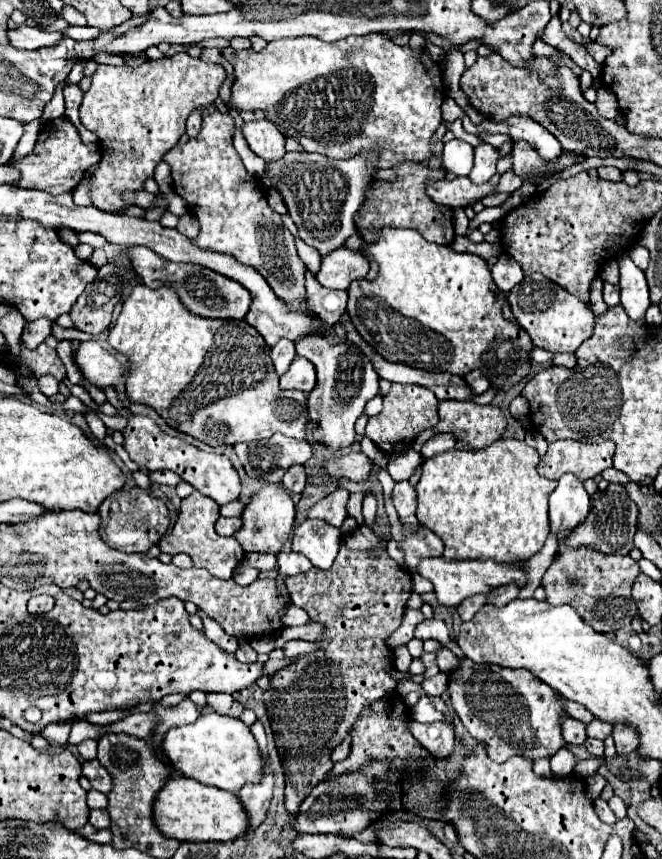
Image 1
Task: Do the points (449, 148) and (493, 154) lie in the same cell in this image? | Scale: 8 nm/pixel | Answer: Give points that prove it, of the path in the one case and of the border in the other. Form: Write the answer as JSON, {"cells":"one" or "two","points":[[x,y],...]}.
{"cells":"two","points":[[468,176],[470,175],[470,171],[472,171],[472,167],[474,167],[475,148]]}

